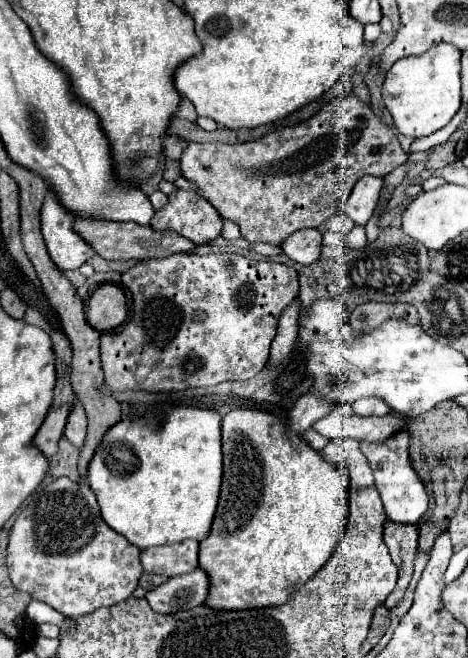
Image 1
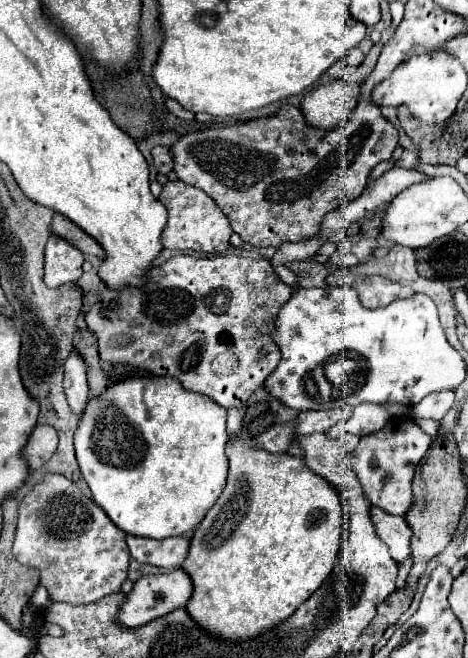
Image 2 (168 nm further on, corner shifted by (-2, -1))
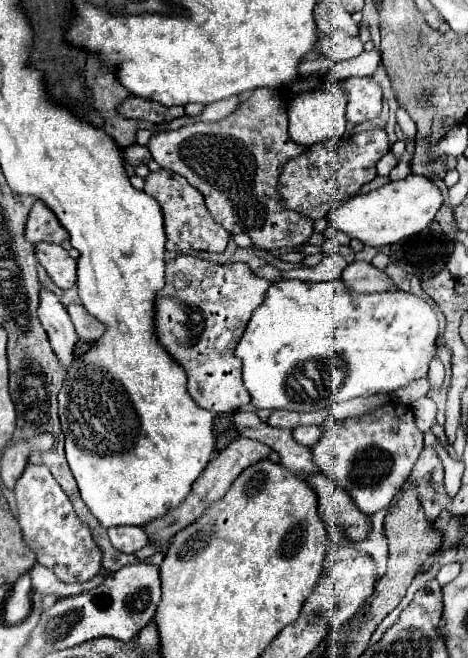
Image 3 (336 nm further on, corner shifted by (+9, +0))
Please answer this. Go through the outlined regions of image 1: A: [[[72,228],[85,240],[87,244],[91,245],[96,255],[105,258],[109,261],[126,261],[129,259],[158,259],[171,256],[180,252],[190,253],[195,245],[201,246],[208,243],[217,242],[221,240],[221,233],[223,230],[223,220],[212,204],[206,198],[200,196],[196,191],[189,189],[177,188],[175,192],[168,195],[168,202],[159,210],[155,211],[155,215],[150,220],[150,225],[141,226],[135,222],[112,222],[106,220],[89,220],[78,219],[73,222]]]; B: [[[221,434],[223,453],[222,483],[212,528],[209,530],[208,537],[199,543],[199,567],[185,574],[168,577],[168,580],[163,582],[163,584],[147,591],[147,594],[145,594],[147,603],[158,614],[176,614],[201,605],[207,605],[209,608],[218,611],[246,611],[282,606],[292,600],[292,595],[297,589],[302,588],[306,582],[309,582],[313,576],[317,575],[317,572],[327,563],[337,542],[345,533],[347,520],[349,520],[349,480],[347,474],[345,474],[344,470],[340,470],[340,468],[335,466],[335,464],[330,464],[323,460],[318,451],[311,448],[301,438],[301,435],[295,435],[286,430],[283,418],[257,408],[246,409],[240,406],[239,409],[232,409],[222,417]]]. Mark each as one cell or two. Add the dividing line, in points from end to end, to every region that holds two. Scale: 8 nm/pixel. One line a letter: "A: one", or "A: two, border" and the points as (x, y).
A: two, border (150, 225), (154, 230), (169, 229), (176, 231), (194, 245)
B: two, border (199, 567), (208, 577), (208, 592), (205, 596), (204, 604)

